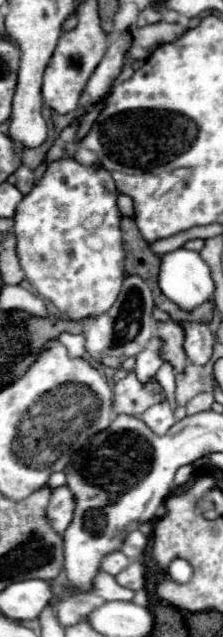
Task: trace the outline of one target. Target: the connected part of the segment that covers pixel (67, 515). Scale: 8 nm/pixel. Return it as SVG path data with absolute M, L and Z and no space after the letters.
M67 485L53 489L53 495L47 507L47 519L51 521L55 531L63 533L69 527L69 523L73 521L73 511L75 511L73 491Z

